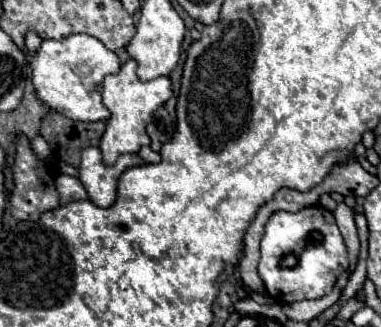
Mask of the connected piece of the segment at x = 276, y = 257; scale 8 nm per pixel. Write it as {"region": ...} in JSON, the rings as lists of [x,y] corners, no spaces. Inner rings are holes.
{"region":[[[317,204],[295,214],[275,212],[269,218],[261,238],[259,276],[275,302],[283,304],[321,298],[333,290],[333,284],[343,270],[347,270],[347,248],[329,210]],[[289,254],[293,254],[295,260],[287,260]]]}

